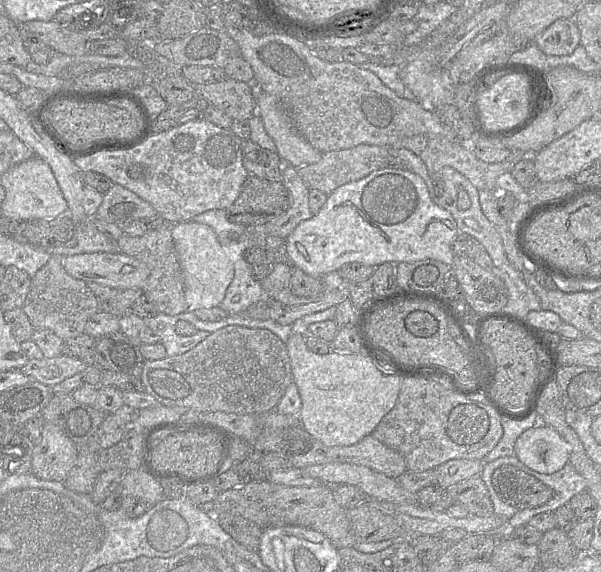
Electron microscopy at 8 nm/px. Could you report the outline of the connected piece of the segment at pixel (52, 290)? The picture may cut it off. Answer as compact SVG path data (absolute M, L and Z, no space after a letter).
M51 255L48 263L36 272L31 280L29 292L22 309L35 330L50 330L63 340L85 333L85 326L88 320L101 310L96 296L87 283L70 276L63 268L62 256L59 255Z

